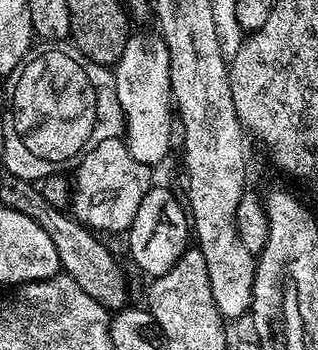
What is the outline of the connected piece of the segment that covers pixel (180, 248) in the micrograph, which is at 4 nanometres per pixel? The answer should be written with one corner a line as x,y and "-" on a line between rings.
150,185
139,203
139,212
135,212
135,220
129,226
127,237
129,254
143,273
149,274
150,279
166,274
191,246
191,219
182,199
180,202
165,186

